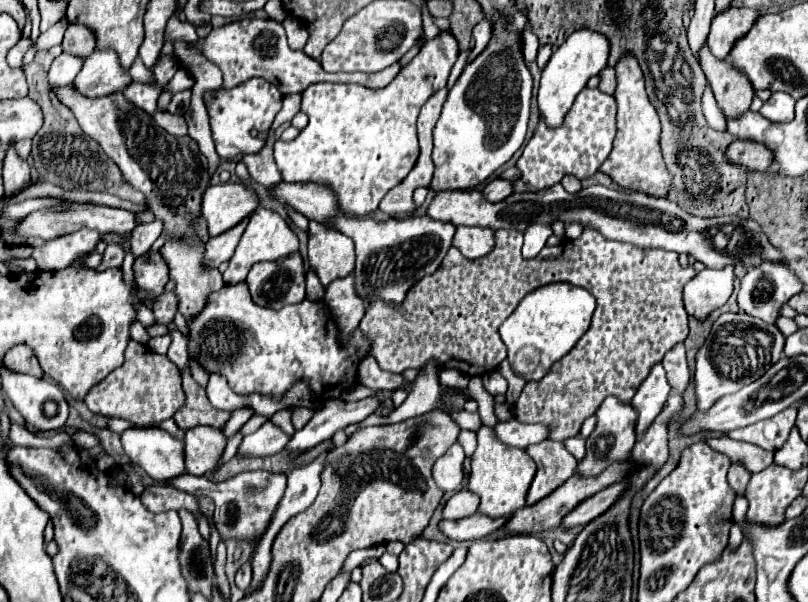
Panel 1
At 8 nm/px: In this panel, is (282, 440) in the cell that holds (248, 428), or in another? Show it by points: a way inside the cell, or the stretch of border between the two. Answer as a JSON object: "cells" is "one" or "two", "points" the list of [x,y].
{"cells":"two","points":[[243,435],[253,434],[254,432],[256,432],[256,430],[258,430],[258,428],[261,428],[269,419]]}

